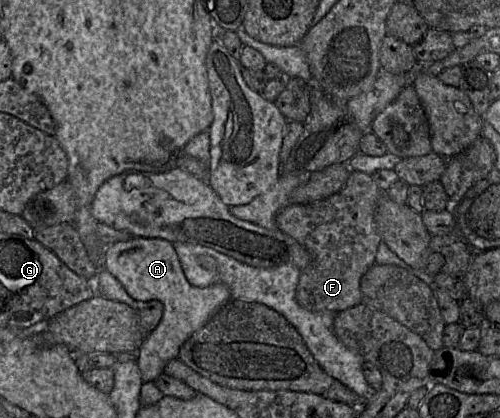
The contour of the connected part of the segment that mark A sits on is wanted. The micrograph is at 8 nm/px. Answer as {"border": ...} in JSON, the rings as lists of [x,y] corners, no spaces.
{"border":[[[131,237],[127,241],[106,246],[103,268],[116,277],[137,302],[159,300],[164,305],[159,324],[146,335],[136,352],[143,382],[154,381],[170,360],[178,358],[182,344],[216,311],[232,300],[229,289],[223,283],[204,288],[190,284],[173,244],[161,238]]]}

